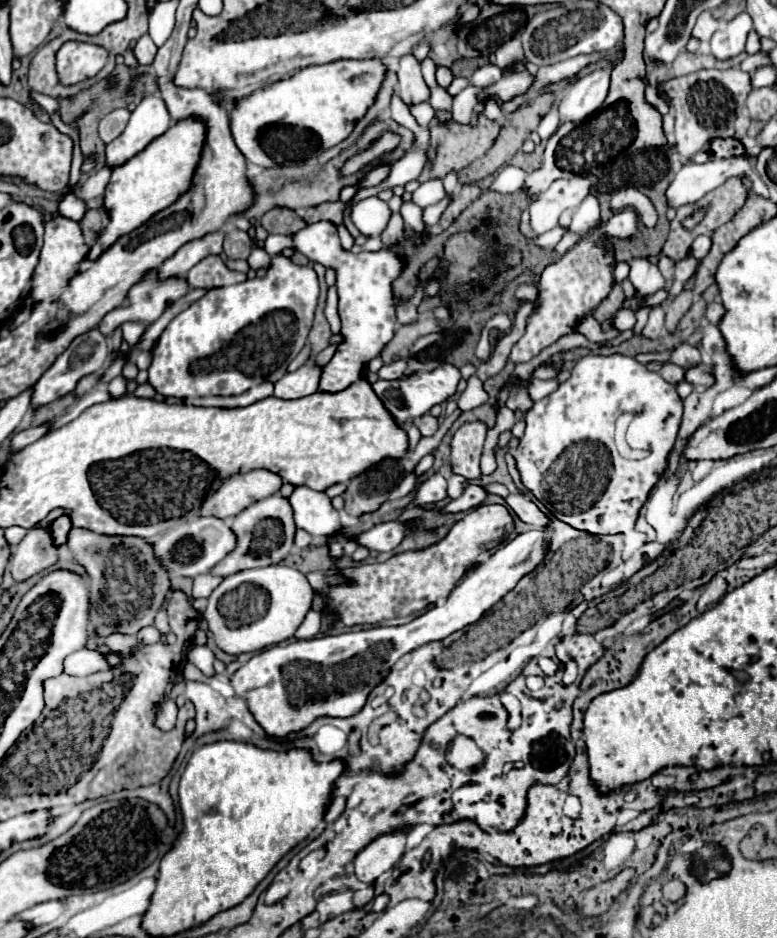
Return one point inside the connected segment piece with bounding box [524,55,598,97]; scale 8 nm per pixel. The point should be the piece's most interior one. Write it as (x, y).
(569, 68)

